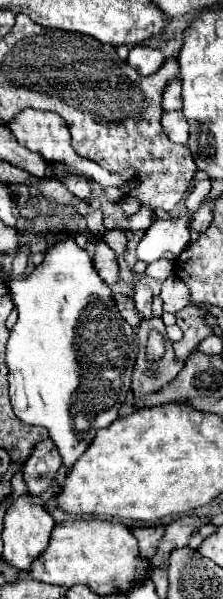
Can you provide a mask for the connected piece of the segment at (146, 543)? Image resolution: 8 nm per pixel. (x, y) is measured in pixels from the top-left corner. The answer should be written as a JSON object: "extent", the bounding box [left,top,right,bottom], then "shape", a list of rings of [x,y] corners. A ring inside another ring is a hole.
{"extent":[133,525,165,559],"shape":[[[163,525],[133,529],[133,535],[135,535],[137,541],[139,541],[139,553],[141,553],[141,557],[151,559],[151,557],[155,555],[155,547],[157,547],[159,539],[163,537],[163,531],[165,531]]]}

